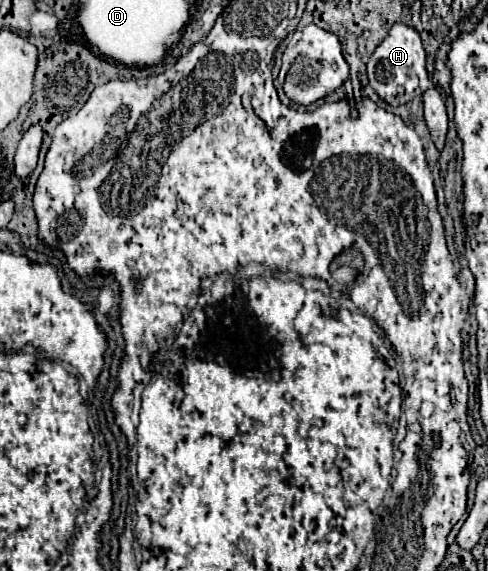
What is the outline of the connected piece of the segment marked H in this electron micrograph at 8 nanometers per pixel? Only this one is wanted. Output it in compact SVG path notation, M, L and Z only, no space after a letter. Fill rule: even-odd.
M396 23L390 29L388 37L376 47L374 55L368 61L368 81L380 99L384 99L388 105L396 107L396 105L402 105L402 103L408 103L414 99L414 93L406 93L406 89L404 89L404 85L410 77L420 79L418 91L430 87L430 79L426 73L426 53L422 49L420 35L412 27L408 27L404 23Z

